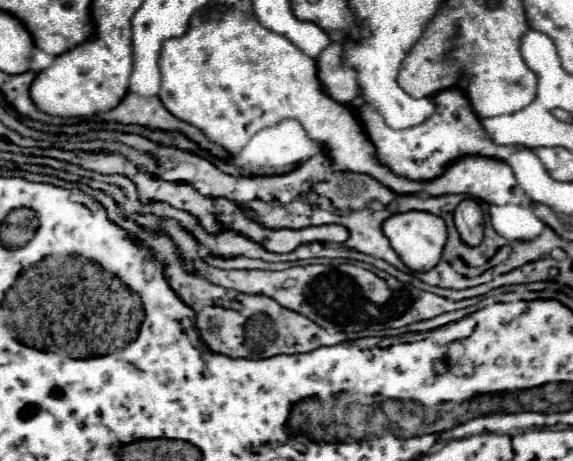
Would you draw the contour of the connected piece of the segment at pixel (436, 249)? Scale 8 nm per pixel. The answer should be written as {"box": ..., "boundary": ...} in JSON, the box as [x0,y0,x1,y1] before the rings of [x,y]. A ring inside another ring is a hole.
{"box":[384,212,448,272],"boundary":[[[406,212],[406,214],[390,216],[390,220],[384,222],[384,234],[390,240],[396,254],[402,258],[402,262],[414,272],[432,270],[440,262],[442,250],[448,240],[444,220],[440,216],[434,216],[428,212]]]}

